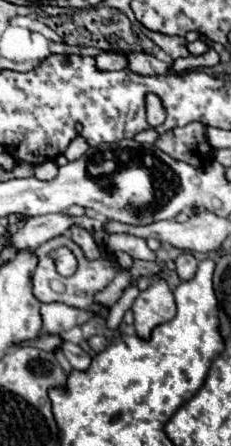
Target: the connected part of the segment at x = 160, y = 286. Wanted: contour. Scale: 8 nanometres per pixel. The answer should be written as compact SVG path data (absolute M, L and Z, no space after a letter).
M163 277L155 279L145 291L139 293L131 311L135 315L135 329L139 337L149 337L153 325L171 321L177 309L167 281Z

